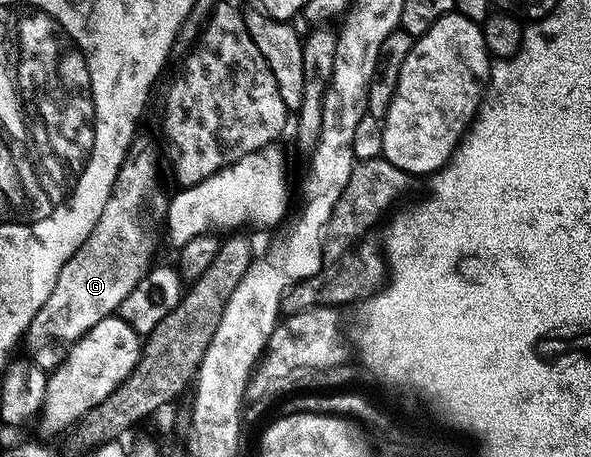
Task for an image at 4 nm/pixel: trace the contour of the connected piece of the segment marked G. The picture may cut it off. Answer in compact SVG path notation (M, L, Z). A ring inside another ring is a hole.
M130 148L126 153L125 161L121 164L121 170L118 171L113 184L111 195L107 199L107 207L103 207L103 215L99 215L99 223L95 223L91 235L82 243L80 249L75 251L75 255L67 259L67 263L59 271L57 282L47 303L39 307L35 319L31 319L27 334L28 340L49 341L52 337L57 341L65 341L64 343L79 340L83 334L91 331L91 327L95 327L95 323L114 316L120 310L123 299L127 299L127 295L140 283L150 268L149 248L153 245L152 237L157 225L159 229L157 208L160 205L162 208L166 204L167 197L166 194L161 194L157 187L157 169L152 151L137 148Z

